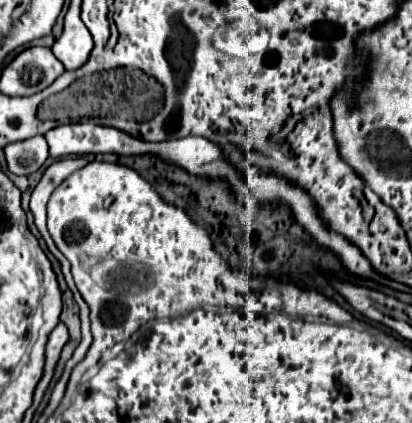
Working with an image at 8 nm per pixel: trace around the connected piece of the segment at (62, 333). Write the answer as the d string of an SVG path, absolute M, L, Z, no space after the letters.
M60 322L52 330L48 344L46 344L46 368L56 368L58 360L60 360L60 352L62 352L66 342L68 342L68 328L66 328L66 324Z

